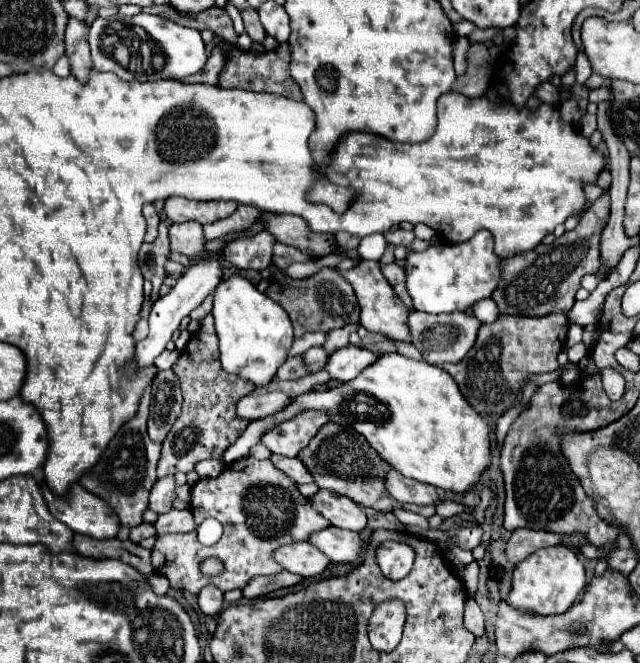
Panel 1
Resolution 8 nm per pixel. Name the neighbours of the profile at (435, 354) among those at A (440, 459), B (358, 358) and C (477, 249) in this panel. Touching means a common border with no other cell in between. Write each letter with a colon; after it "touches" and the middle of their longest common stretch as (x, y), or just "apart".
A: touches (431, 364)
B: apart
C: touches (438, 314)

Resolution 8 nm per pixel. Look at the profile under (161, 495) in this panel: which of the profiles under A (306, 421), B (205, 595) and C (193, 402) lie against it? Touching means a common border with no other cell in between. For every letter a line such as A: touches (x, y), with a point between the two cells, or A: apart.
A: apart
B: apart
C: touches (165, 475)

